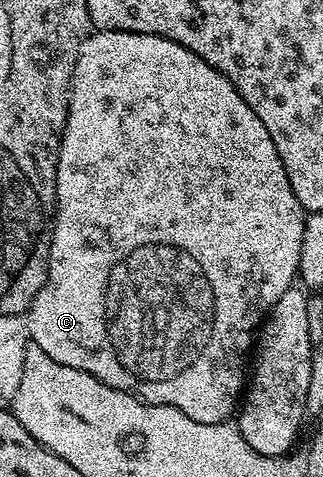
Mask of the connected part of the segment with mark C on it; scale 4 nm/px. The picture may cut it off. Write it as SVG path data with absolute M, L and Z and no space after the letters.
M118 29L90 32L79 47L73 89L69 92L69 114L57 160L57 214L53 217L49 278L27 310L29 340L47 351L55 363L87 371L107 387L132 393L149 405L170 405L183 411L187 419L195 419L195 423L228 422L238 412L247 385L247 362L255 334L279 295L298 276L306 216L299 199L295 199L295 191L291 191L283 159L279 159L267 127L220 71L166 37Z

